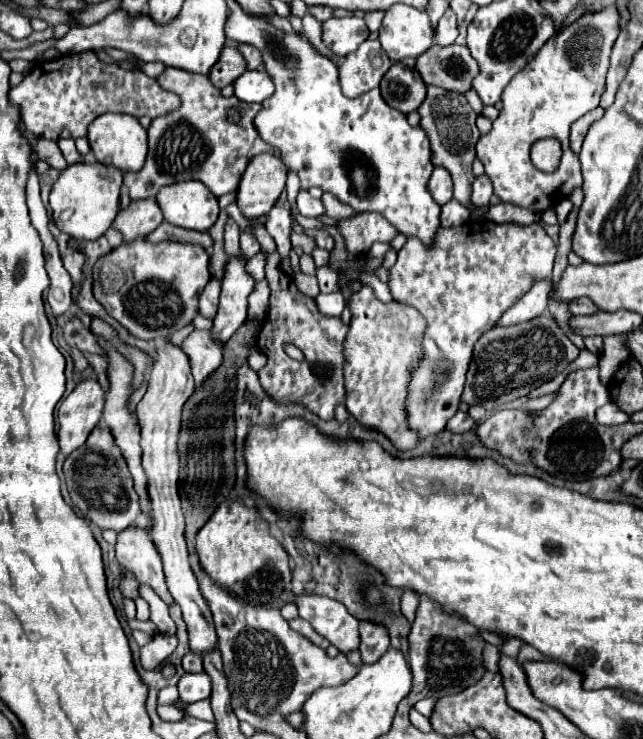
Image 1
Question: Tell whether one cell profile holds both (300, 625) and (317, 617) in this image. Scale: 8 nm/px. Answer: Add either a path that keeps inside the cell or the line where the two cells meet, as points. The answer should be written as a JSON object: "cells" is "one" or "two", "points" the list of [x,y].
{"cells":"two","points":[[299,616],[302,619],[308,621],[308,623],[310,623],[310,625],[312,625],[312,627],[322,637],[325,637],[331,644]]}

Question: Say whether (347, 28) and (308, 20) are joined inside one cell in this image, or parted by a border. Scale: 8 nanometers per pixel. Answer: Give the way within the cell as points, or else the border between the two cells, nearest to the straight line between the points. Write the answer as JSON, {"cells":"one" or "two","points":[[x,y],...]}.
{"cells":"two","points":[[321,24],[322,41],[324,42],[324,45],[336,56],[336,59]]}

